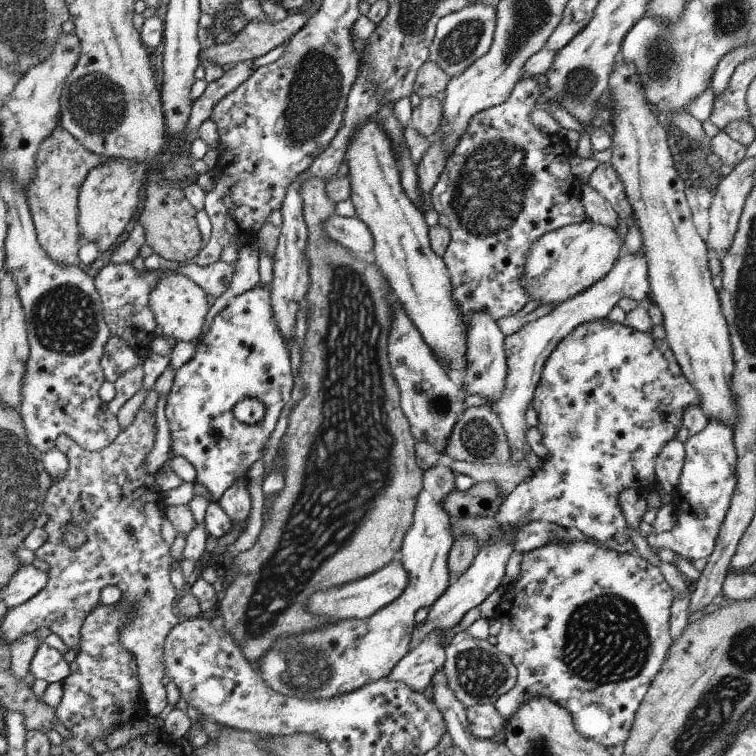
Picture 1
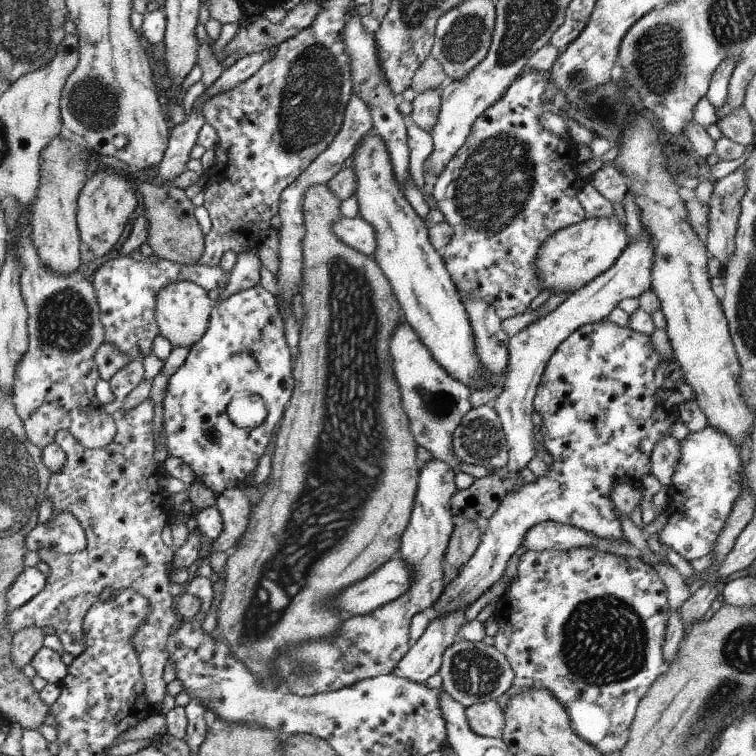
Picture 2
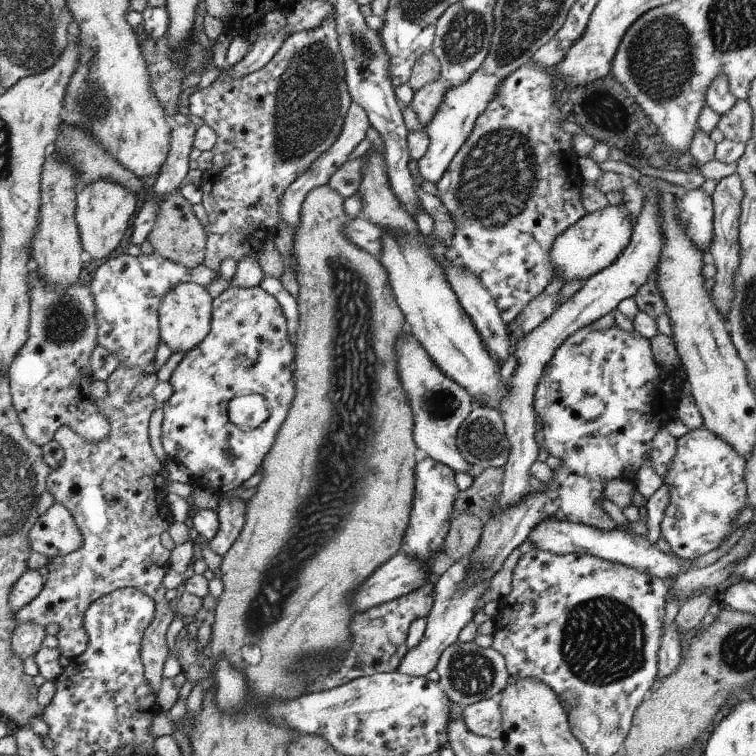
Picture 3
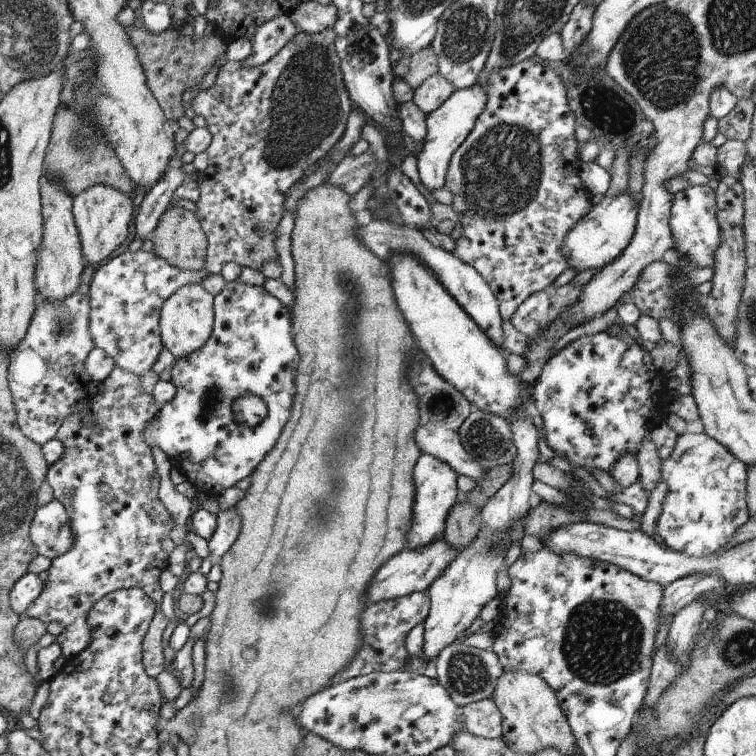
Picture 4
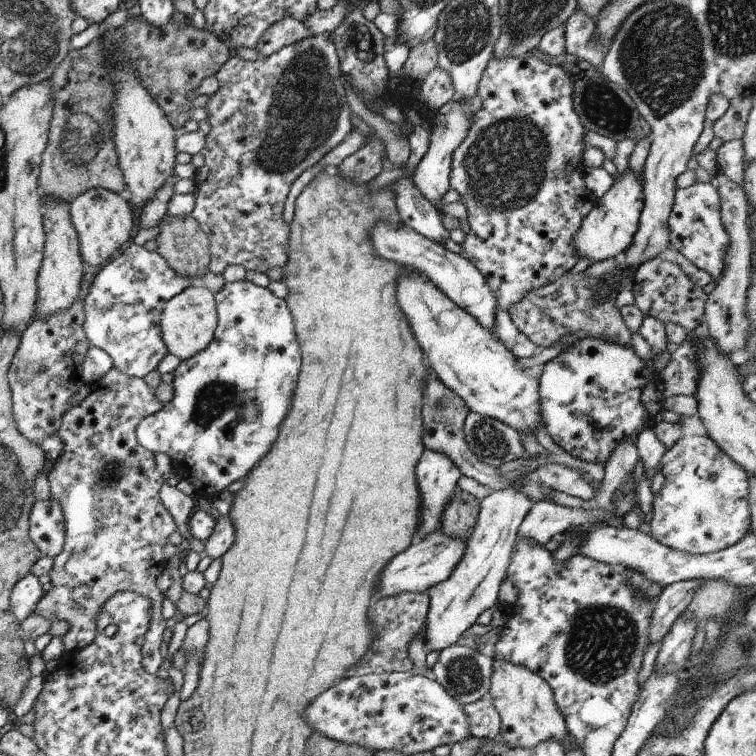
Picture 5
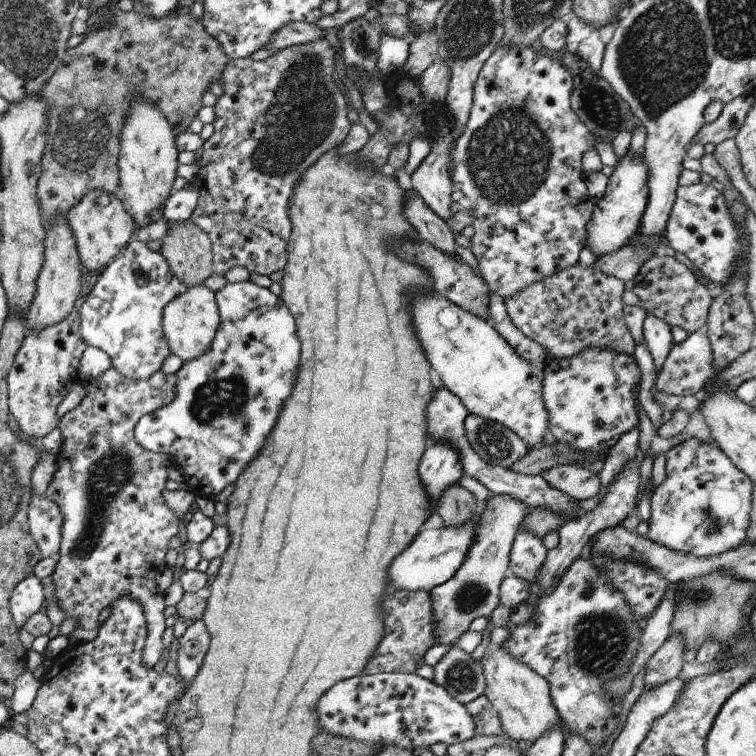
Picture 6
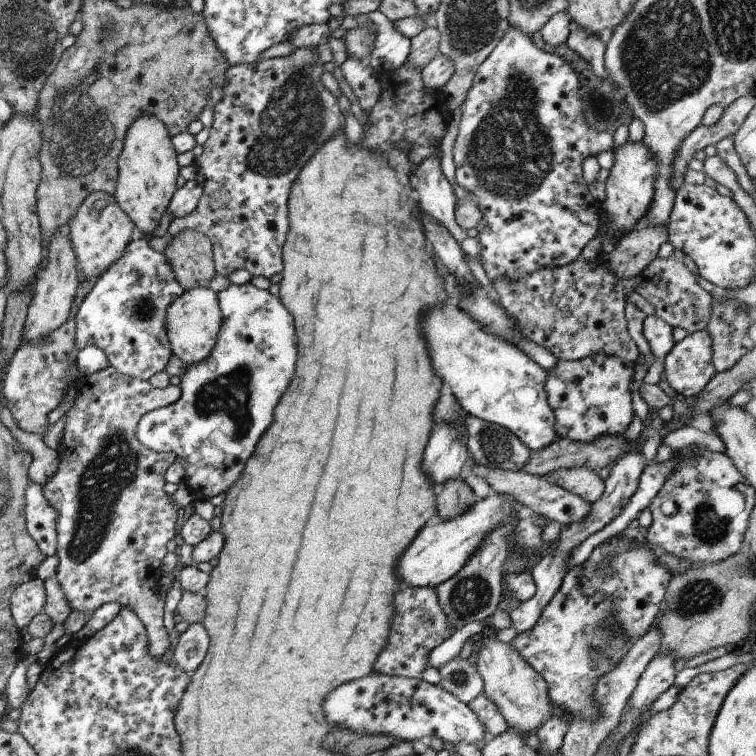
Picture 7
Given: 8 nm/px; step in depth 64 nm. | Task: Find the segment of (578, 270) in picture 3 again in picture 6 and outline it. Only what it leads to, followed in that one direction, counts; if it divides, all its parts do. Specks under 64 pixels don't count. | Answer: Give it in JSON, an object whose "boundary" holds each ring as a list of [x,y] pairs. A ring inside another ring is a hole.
{"boundary":[[[627,153],[615,166],[614,173],[609,178],[604,196],[596,200],[597,206],[587,224],[584,242],[584,246],[598,258],[618,252],[637,235],[642,214],[648,206],[648,166],[643,157]]]}

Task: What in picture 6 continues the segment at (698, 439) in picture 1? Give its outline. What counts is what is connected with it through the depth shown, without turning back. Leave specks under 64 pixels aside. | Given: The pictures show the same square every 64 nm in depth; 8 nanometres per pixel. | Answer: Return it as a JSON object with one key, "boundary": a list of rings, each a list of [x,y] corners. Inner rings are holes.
{"boundary":[[[690,437],[684,442],[674,446],[665,454],[665,477],[662,484],[653,490],[650,498],[651,518],[647,537],[676,552],[684,552],[708,558],[722,554],[726,550],[736,550],[746,540],[746,531],[750,524],[750,511],[752,508],[753,482],[738,470],[727,454],[718,446],[711,445],[704,440]]]}

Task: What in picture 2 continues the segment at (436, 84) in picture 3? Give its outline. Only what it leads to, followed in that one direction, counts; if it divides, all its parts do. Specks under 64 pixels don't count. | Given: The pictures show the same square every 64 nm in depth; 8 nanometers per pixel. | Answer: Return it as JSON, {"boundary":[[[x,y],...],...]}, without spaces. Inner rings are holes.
{"boundary":[[[441,89],[426,90],[424,94],[417,94],[411,103],[413,110],[409,123],[419,126],[420,131],[430,132],[438,122],[441,107]]]}

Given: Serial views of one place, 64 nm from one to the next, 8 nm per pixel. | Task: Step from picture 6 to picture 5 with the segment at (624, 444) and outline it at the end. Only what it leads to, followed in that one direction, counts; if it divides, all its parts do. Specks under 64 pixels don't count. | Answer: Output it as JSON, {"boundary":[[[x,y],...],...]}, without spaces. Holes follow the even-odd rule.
{"boundary":[[[630,436],[623,438],[612,451],[604,464],[604,478],[599,491],[590,500],[564,494],[560,491],[550,493],[551,502],[567,508],[582,508],[583,510],[604,510],[612,512],[614,503],[612,497],[618,488],[625,486],[632,477],[637,459],[639,458],[636,440]]]}

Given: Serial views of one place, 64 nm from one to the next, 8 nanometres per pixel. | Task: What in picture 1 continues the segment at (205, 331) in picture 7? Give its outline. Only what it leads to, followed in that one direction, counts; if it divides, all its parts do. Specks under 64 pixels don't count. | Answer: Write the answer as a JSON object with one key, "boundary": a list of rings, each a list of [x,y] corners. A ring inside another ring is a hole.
{"boundary":[[[182,272],[168,274],[156,282],[156,288],[150,293],[150,310],[157,322],[156,335],[174,340],[190,342],[199,339],[202,326],[209,322],[212,308],[208,304],[208,295],[200,286]]]}

